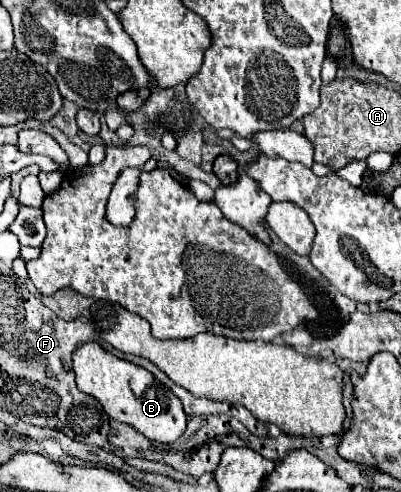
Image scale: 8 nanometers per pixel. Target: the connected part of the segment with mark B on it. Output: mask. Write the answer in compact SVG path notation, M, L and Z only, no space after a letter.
M86 341L72 353L72 369L78 389L96 397L112 419L128 423L148 439L160 443L174 443L184 433L186 413L180 399L144 367L114 357L96 341Z

